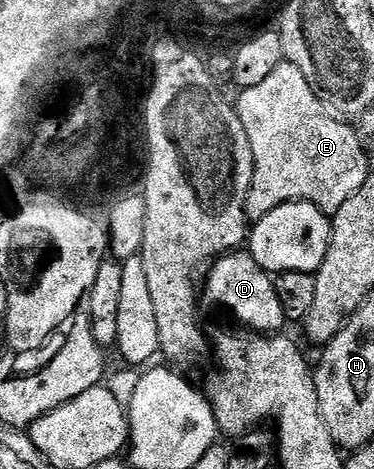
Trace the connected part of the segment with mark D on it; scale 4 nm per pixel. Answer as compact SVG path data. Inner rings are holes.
M234 250L217 257L208 269L203 280L203 296L213 304L222 304L235 319L238 325L250 332L277 334L286 327L283 305L279 303L279 294L275 294L273 276L255 262L248 251Z

